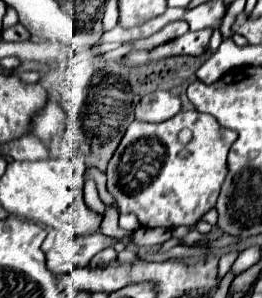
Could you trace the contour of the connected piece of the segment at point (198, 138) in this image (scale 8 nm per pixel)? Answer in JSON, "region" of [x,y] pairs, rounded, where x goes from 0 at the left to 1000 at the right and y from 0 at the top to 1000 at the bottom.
{"region":[[[740,366],[687,372],[626,413],[504,406],[412,547],[412,648],[435,661],[458,715],[511,715],[542,762],[664,768],[679,755],[740,755],[786,708],[824,695],[840,628],[870,587],[863,520],[905,460],[897,440],[840,426],[809,386]]]}

